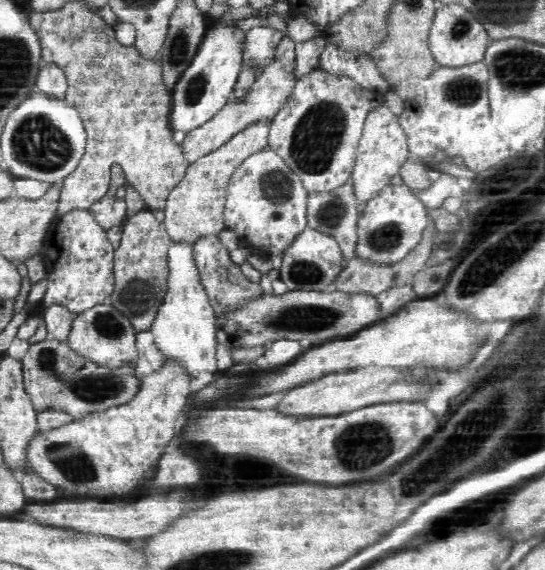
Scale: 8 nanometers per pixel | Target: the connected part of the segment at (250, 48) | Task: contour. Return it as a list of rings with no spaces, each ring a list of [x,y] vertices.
[[[256,26],[245,30],[243,67],[257,67],[263,70],[275,58],[277,45],[284,33],[267,26]]]

